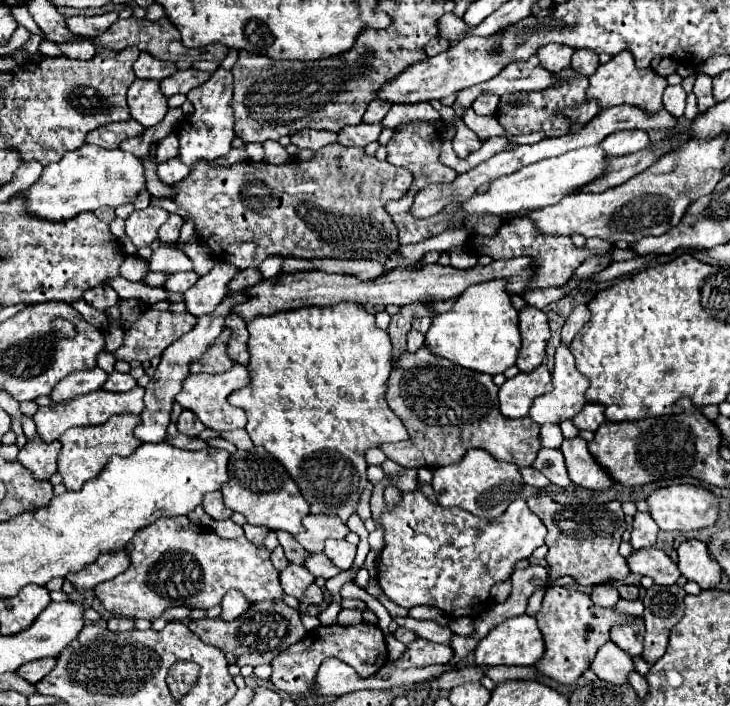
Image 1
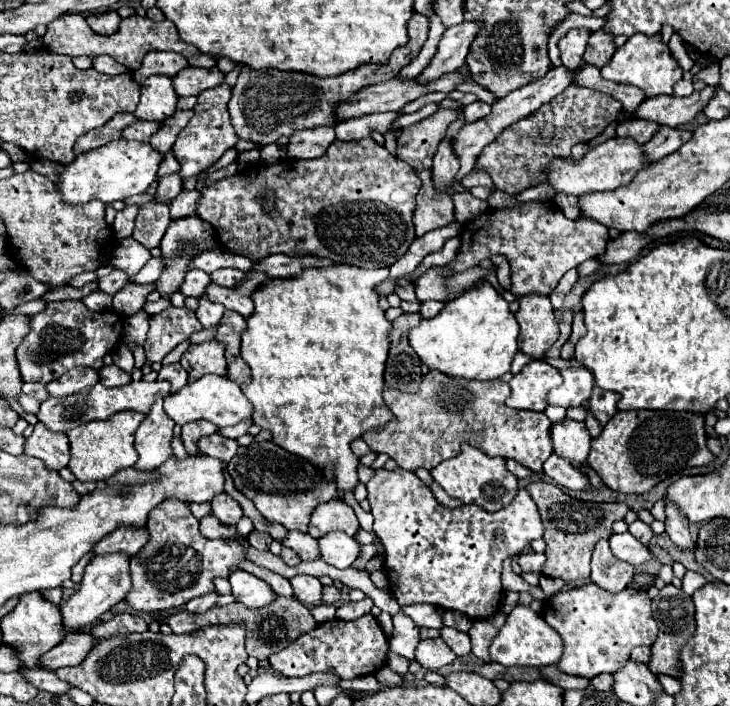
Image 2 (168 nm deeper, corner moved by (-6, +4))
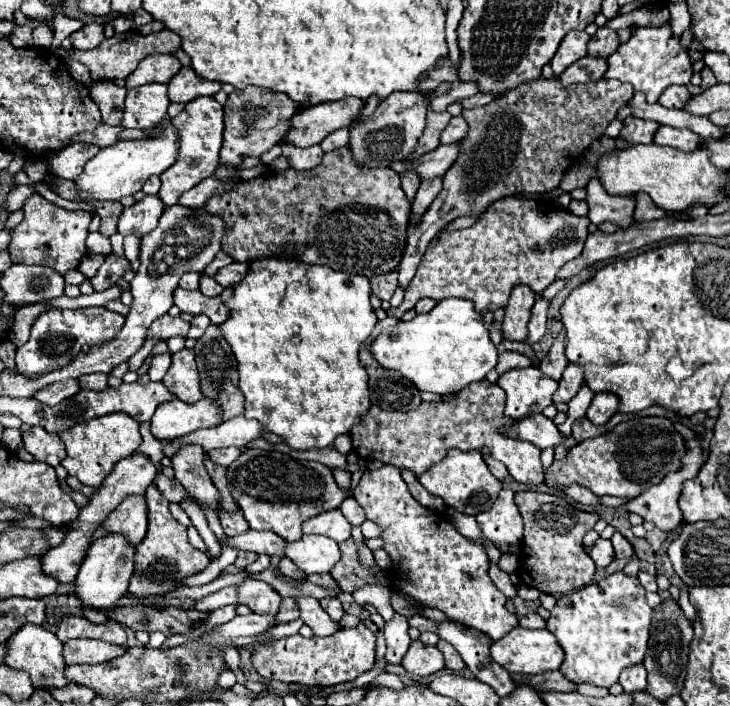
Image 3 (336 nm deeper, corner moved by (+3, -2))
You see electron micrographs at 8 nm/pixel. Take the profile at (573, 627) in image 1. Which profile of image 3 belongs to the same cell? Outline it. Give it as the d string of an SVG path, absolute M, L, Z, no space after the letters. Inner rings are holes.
M617 571L603 581L595 581L557 599L557 605L547 619L547 629L557 637L565 651L565 661L559 671L567 679L573 679L573 683L611 687L625 667L643 663L649 623L651 607L645 603L645 589L639 585L637 577L627 577Z

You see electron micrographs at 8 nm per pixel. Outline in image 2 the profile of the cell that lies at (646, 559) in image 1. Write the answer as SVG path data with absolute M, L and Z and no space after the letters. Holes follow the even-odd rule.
M620 533L620 535L612 535L610 539L610 549L612 553L622 559L622 561L628 561L630 565L640 565L640 563L646 563L650 559L654 559L654 555L644 547L640 545L630 533Z

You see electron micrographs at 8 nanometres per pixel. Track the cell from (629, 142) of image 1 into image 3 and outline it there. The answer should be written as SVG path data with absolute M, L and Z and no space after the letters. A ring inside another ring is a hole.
M629 117L625 121L625 129L621 131L619 137L625 139L625 141L629 141L629 143L651 143L657 129L659 129L659 123Z

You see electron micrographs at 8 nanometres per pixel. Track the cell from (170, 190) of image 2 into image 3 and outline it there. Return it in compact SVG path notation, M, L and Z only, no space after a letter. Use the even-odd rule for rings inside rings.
M145 195L133 207L127 207L121 213L121 219L117 223L117 231L121 235L135 233L135 235L143 237L145 233L149 233L157 227L157 221L163 211L165 211L165 205L159 199L159 195Z

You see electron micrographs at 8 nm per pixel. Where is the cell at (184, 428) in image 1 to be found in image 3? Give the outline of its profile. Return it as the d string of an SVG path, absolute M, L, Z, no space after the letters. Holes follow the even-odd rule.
M183 445L173 455L173 469L175 479L199 501L215 507L219 511L219 491L215 489L213 481L209 479L205 465L205 451L201 445Z

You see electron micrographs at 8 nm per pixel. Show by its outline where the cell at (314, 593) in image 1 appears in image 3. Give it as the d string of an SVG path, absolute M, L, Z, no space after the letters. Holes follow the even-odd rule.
M323 597L319 603L321 603L321 607L325 609L325 613L327 613L333 621L339 621L339 619L343 617L343 607L341 607L339 599L335 599L335 597Z

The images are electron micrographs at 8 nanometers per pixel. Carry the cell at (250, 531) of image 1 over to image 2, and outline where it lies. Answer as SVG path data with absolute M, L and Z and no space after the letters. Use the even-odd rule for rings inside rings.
M252 531L252 533L248 535L248 543L250 543L254 549L258 549L258 551L268 551L268 547L270 547L270 543L272 543L272 537L270 537L268 533Z

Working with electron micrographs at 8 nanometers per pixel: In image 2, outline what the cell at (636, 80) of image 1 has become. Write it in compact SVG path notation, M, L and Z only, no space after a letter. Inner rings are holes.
M632 35L622 47L616 49L614 57L600 69L604 79L626 83L644 89L650 97L656 95L672 95L674 81L682 79L682 67L672 57L668 43L662 41L662 37L646 37L646 35Z

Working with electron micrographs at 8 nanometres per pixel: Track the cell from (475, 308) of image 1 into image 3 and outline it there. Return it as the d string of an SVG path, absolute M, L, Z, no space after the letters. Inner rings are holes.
M445 299L437 303L427 315L415 315L411 321L399 321L387 335L385 331L373 341L371 353L383 367L401 371L419 391L431 391L437 395L451 395L461 391L465 385L483 381L489 371L497 365L497 347L489 337L489 329L483 317L475 311L475 305L467 299Z

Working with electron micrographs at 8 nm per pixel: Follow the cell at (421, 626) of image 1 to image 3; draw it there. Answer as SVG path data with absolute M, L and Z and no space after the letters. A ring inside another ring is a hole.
M439 641L437 643L437 649L445 655L445 663L447 663L447 669L451 669L451 671L461 671L463 667L465 667L465 663L463 663L463 659L461 659L461 655L457 653L457 649L449 643L449 641Z

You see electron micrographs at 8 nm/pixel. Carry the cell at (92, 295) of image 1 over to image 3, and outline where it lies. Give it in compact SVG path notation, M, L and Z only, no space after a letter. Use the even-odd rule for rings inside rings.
M113 253L107 255L105 263L99 267L97 275L91 279L91 285L95 287L95 291L105 291L107 287L115 285L123 277L127 267L129 267L129 261L125 257L117 257Z

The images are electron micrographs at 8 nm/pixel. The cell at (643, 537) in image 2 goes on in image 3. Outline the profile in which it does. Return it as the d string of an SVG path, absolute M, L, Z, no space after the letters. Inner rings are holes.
M619 531L611 537L611 541L613 541L613 547L617 551L617 559L623 559L623 557L631 557L633 555L633 545Z

